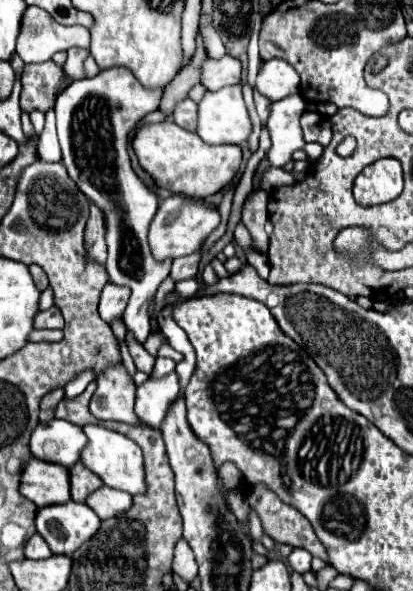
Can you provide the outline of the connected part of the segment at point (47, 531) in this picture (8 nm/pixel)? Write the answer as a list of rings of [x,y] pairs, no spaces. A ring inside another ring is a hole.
[[[66,502],[44,506],[36,514],[36,530],[48,542],[54,554],[72,556],[80,544],[90,540],[98,528],[100,518],[82,502]]]

